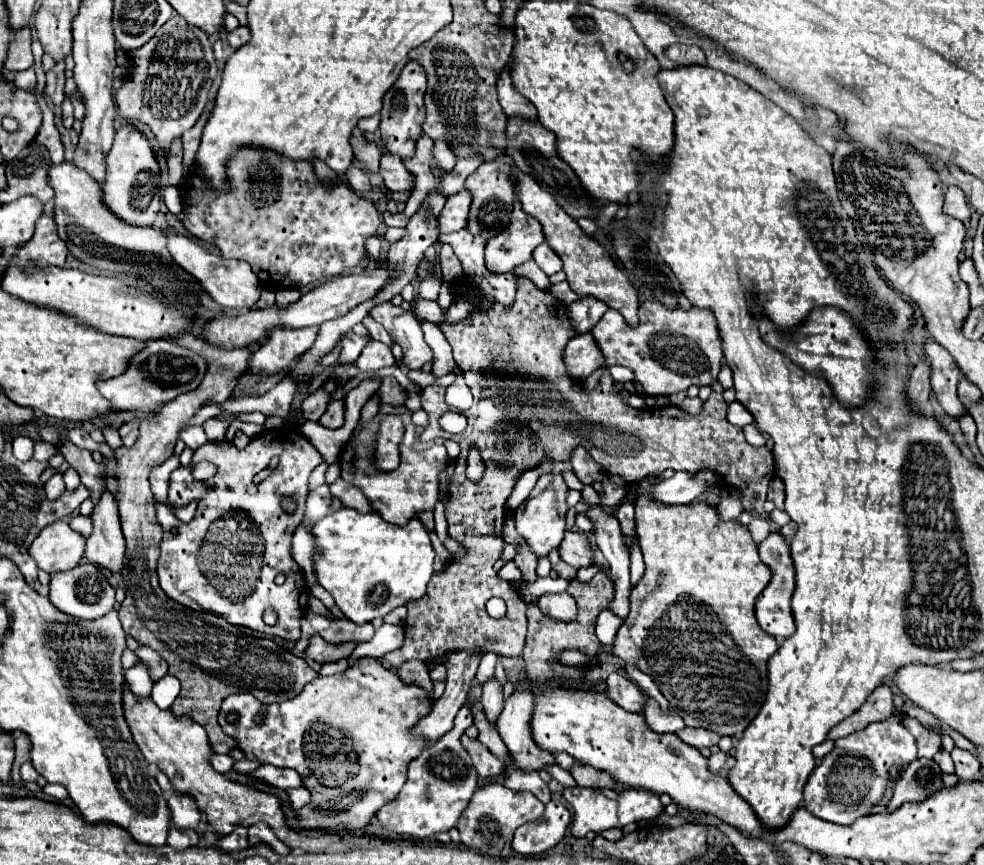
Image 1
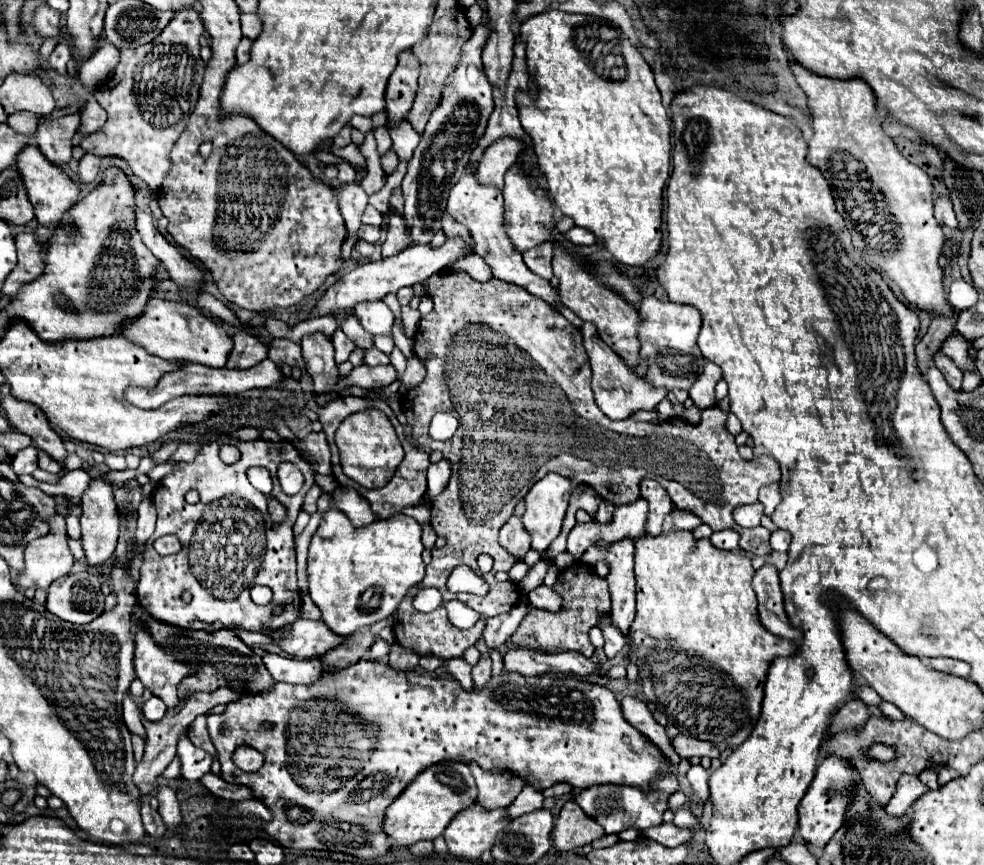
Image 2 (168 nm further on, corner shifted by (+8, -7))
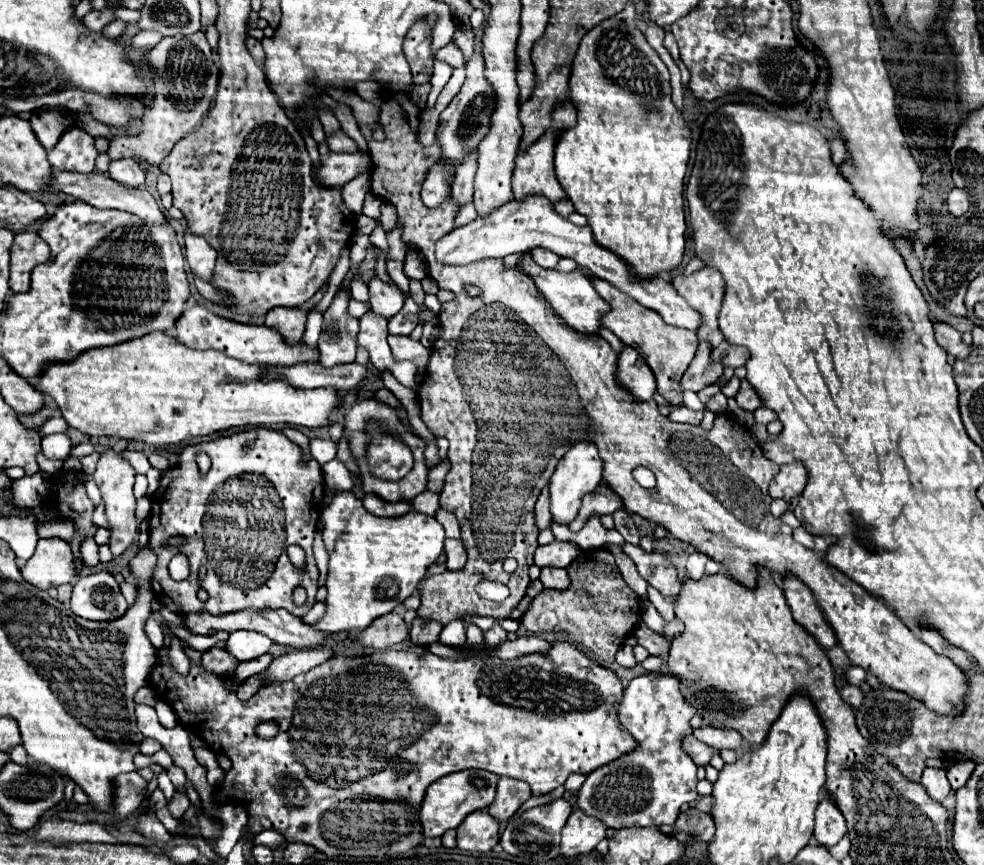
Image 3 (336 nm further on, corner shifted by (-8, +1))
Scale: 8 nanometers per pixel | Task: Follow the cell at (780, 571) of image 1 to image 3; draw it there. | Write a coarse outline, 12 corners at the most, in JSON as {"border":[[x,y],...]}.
{"border":[[798,578],[782,582],[794,620],[822,644],[836,646],[814,596]]}

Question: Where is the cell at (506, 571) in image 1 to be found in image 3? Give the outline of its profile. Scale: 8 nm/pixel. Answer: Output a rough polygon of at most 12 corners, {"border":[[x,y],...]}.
{"border":[[568,542],[538,546],[534,564],[568,566],[580,550]]}

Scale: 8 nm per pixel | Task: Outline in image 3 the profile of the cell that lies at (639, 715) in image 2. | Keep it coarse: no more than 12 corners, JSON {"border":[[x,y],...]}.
{"border":[[684,740],[684,750],[696,766],[708,766],[714,748],[696,740]]}

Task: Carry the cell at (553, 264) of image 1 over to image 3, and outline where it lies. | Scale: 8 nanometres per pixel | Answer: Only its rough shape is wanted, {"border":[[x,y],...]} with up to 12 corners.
{"border":[[534,248],[532,258],[542,268],[556,268],[560,256]]}

